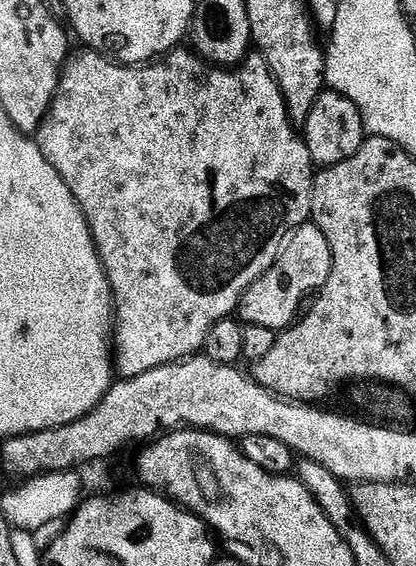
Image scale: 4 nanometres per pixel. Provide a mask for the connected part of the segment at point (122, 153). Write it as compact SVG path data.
M83 50L80 56L72 55L64 64L63 71L59 73L59 85L55 91L55 101L52 102L50 110L47 111L47 117L39 125L37 133L37 143L41 154L49 162L49 166L53 166L53 170L57 170L57 174L61 174L61 178L69 186L73 198L78 202L79 209L83 211L83 217L87 219L87 224L91 228L91 236L95 239L95 249L99 252L99 257L103 259L103 269L107 272L107 281L111 283L111 295L113 297L113 368L123 378L145 374L145 370L153 370L162 364L172 364L196 355L206 345L209 330L213 330L213 326L217 322L228 319L238 309L241 298L249 290L249 286L253 286L253 282L257 282L275 265L277 258L283 253L283 246L287 243L291 233L311 220L311 199L313 198L317 169L311 160L306 142L303 141L302 135L297 131L296 125L291 123L285 106L285 98L269 70L266 58L258 54L251 54L234 70L228 70L223 66L212 66L208 61L196 55L194 51L183 51L172 50L166 56L156 59L146 66L128 66L112 62L108 57L90 50Z

